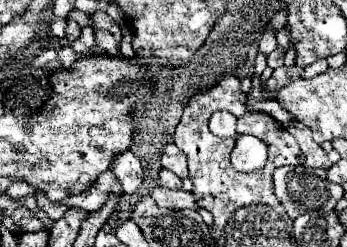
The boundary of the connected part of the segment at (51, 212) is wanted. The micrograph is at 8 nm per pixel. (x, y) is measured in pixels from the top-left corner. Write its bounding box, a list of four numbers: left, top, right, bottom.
[36,193,70,221]

